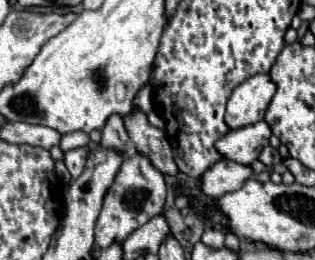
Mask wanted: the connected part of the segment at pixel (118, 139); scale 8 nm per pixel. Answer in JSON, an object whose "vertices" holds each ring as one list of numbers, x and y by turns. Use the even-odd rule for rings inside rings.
{"vertices":[[112,115,104,129,102,129,102,141,100,141,102,147,106,149,114,149,114,151,126,151,128,149,128,133,124,129,124,123,122,123,122,117,118,115]]}

